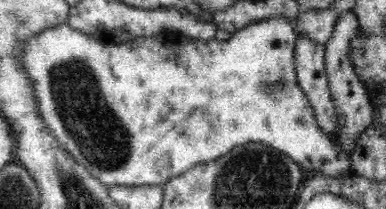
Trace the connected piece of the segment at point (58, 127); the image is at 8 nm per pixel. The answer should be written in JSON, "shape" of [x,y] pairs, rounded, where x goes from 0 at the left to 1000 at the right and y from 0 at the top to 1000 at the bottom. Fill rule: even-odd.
{"shape":[[[702,86],[642,115],[624,144],[606,148],[593,187],[562,191],[552,177],[539,196],[516,196],[479,177],[461,148],[440,148],[402,177],[355,177],[326,206],[275,206],[215,163],[207,144],[184,134],[171,105],[137,134],[122,134],[101,153],[96,172],[75,182],[54,249],[49,292],[65,321],[85,435],[101,493],[101,550],[122,617],[148,656],[158,708],[168,708],[181,746],[202,780],[220,794],[246,852],[256,856],[275,895],[313,885],[352,895],[365,885],[422,885],[443,847],[474,833],[482,813],[500,804],[516,780],[554,770],[588,727],[609,713],[609,699],[640,689],[642,679],[681,679],[705,708],[718,708],[725,727],[754,746],[764,775],[780,785],[785,813],[811,823],[806,842],[858,842],[878,847],[904,833],[912,804],[912,766],[886,718],[886,699],[873,684],[863,651],[842,636],[816,560],[811,507],[801,493],[790,435],[780,426],[767,354],[767,287],[762,239],[767,225],[764,105],[744,100],[733,86]]]}

